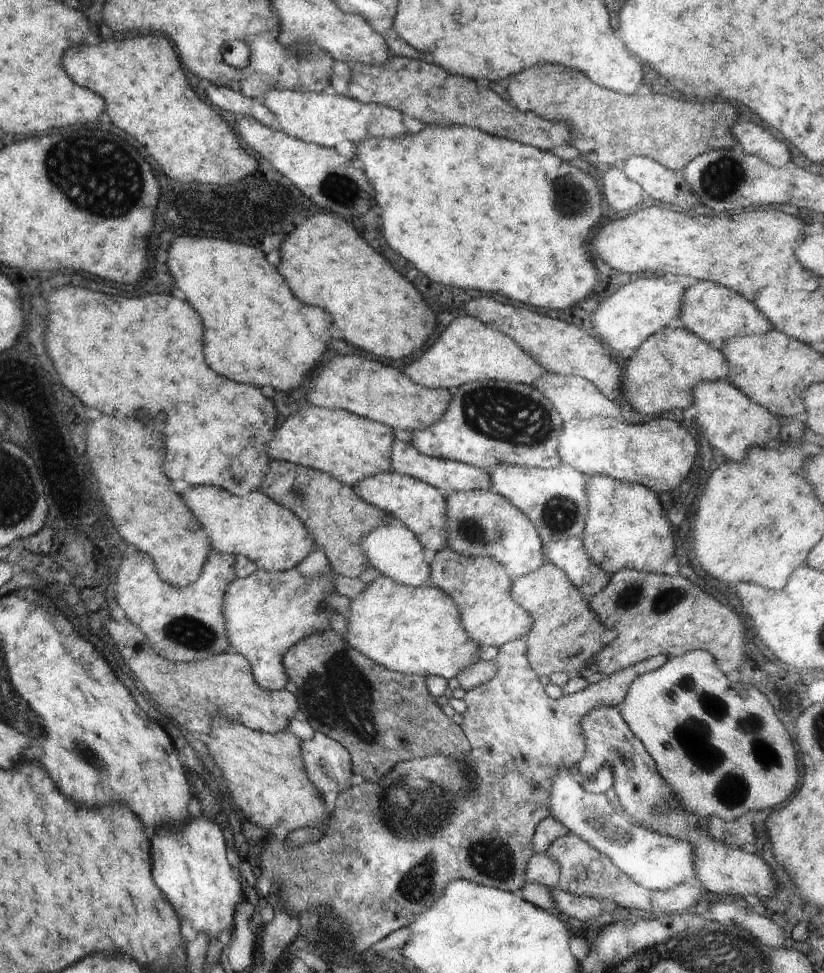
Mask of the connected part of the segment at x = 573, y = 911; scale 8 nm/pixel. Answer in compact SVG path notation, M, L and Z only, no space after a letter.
M558 887L552 888L551 896L554 905L562 914L566 914L570 918L578 918L578 920L594 920L598 914L615 907L593 900L592 897L580 897L563 892Z

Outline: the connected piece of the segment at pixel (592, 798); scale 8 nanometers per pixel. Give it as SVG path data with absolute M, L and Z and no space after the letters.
M564 767L559 769L553 777L551 789L549 790L549 816L560 822L568 833L580 838L594 851L606 856L619 871L624 872L635 884L652 891L668 891L677 885L682 885L685 880L695 881L695 853L693 847L685 841L673 838L669 835L660 835L651 829L639 827L635 829L628 820L626 814L619 810L616 812L614 805L608 802L605 794L593 794L586 792L582 782L578 782L570 775L569 770Z

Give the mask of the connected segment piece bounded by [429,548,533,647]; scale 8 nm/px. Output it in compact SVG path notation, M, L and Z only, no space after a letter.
M447 548L429 560L430 585L444 592L456 606L461 628L478 647L500 647L524 639L531 632L532 616L511 598L511 578L504 568L489 557L466 557Z

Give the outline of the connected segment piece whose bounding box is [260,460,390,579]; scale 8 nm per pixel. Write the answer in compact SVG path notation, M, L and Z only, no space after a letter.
M270 460L264 484L260 484L260 488L267 498L290 510L301 521L316 548L325 553L334 574L354 579L370 567L369 559L363 556L361 540L366 533L390 518L376 506L361 500L352 487L332 479L324 472L282 460Z

